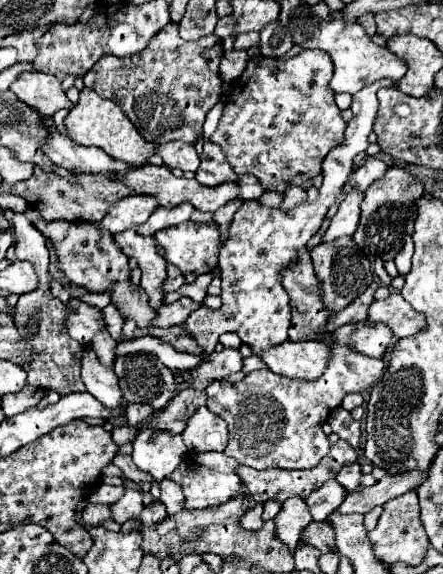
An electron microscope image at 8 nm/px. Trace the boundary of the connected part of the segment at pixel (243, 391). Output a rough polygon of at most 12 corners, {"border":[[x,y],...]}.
{"border":[[332,346],[316,382],[250,372],[206,386],[224,454],[256,470],[310,470],[322,424],[384,362]]}

